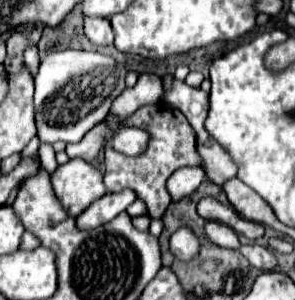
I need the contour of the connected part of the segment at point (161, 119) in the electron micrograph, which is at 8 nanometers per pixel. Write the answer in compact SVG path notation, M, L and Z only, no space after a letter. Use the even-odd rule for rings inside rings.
M166 103L146 105L140 107L130 119L128 125L142 127L148 131L150 141L144 153L136 157L128 157L124 153L114 151L112 147L106 147L106 173L104 173L104 185L108 191L120 191L120 189L134 189L138 193L138 199L142 199L148 205L148 213L152 219L162 217L166 207L170 205L170 193L166 189L168 177L188 163L196 163L196 167L202 165L202 157L196 149L196 131L190 127L186 117L178 111L168 107Z

